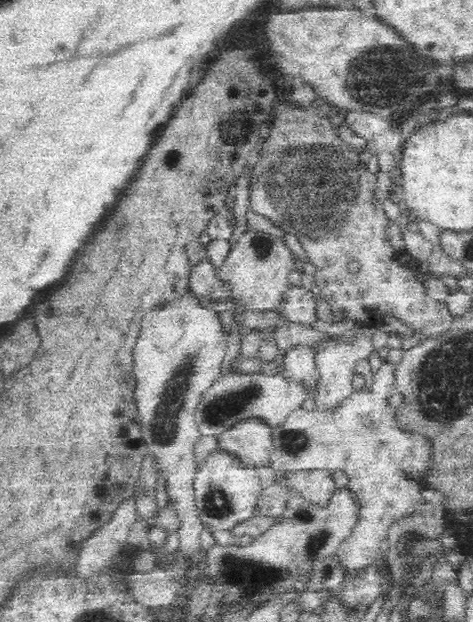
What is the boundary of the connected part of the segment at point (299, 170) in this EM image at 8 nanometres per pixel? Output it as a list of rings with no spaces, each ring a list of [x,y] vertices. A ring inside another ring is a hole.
[[[292,105],[290,109],[280,109],[280,107],[278,107],[276,115],[278,116],[278,119],[274,121],[274,127],[272,127],[272,131],[270,131],[270,137],[265,142],[262,141],[260,143],[260,155],[249,176],[250,211],[254,211],[254,213],[259,213],[265,218],[268,218],[272,224],[276,225],[283,232],[293,233],[294,236],[299,237],[300,243],[308,250],[310,254],[309,259],[316,268],[314,272],[315,285],[322,290],[322,299],[331,305],[331,312],[333,315],[332,321],[338,322],[346,317],[347,319],[356,320],[358,323],[362,324],[363,327],[379,328],[381,324],[380,320],[385,315],[395,316],[413,330],[414,335],[412,341],[414,346],[419,344],[422,340],[446,332],[450,328],[454,317],[450,313],[445,302],[434,301],[434,299],[428,297],[427,289],[423,281],[418,280],[411,268],[411,264],[399,264],[397,259],[400,257],[400,253],[396,253],[396,250],[394,250],[386,239],[386,229],[389,227],[389,219],[385,214],[383,204],[376,203],[372,200],[372,193],[374,193],[374,189],[376,189],[376,177],[368,176],[365,166],[358,160],[356,153],[351,150],[350,145],[339,137],[338,129],[334,128],[334,125],[332,125],[330,120],[328,120],[328,116],[324,113],[316,111],[312,114],[301,110],[297,105]],[[350,261],[358,261],[359,270],[357,273],[352,273],[348,270],[348,263],[350,263]]]

